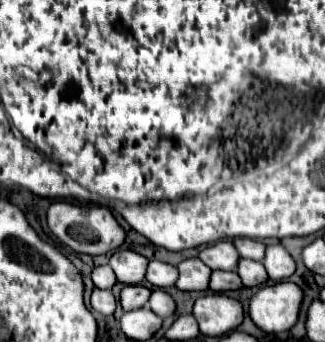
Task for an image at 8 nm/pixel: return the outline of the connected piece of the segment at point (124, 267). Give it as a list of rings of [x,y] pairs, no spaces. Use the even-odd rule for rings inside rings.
[[[117,251],[117,253],[113,253],[109,265],[121,283],[139,285],[145,281],[145,271],[147,271],[149,259],[135,251]]]

